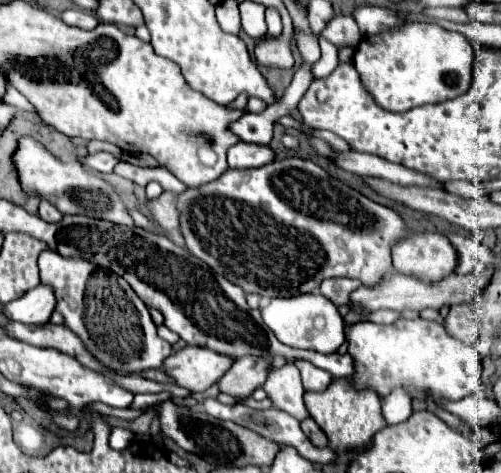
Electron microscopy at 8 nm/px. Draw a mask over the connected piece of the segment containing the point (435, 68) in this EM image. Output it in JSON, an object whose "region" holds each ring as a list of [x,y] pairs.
{"region":[[[411,22],[403,30],[363,38],[353,60],[365,90],[389,112],[453,100],[471,88],[473,44],[465,34],[445,30],[435,22]]]}

